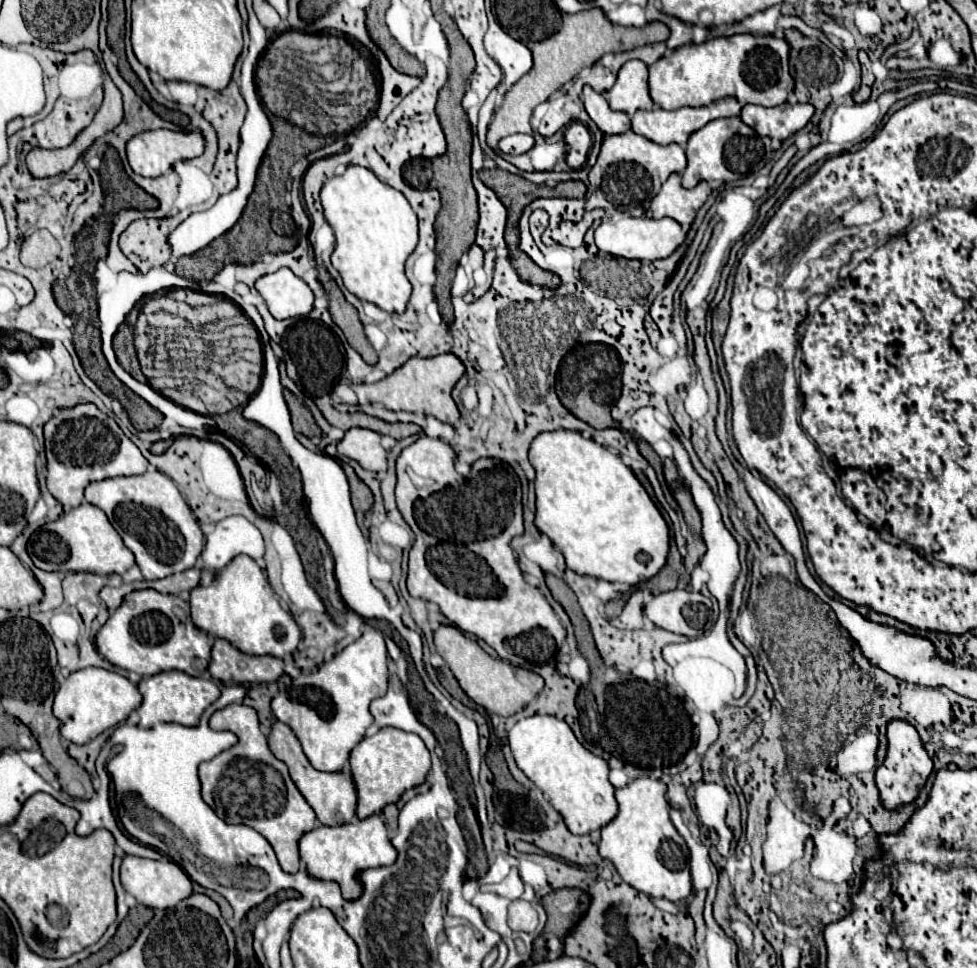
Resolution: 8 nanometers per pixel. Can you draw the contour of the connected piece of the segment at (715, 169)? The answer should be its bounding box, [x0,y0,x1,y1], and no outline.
[681,116,773,188]

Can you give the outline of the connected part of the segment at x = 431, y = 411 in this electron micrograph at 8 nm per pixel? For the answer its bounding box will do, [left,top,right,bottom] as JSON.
[367,354,465,426]

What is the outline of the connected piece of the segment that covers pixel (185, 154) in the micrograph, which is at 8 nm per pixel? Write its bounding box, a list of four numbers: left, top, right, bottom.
[127,130,203,178]

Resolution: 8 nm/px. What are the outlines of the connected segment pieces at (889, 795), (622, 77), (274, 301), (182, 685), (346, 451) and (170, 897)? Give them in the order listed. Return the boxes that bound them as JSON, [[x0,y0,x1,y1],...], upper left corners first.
[[877,720,933,808],[603,60,653,116],[255,268,313,320],[139,672,221,728],[337,428,387,472],[121,856,193,910]]

